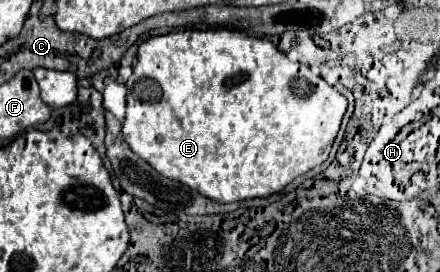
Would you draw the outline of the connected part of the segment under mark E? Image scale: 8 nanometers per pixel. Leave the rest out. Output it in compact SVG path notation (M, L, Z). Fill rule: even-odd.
M186 29L186 31L172 31L172 33L158 35L158 37L144 41L138 47L138 63L130 79L126 81L126 87L128 87L128 109L126 109L126 117L122 125L122 135L128 147L140 159L150 163L160 175L180 181L188 185L190 189L200 191L200 195L218 203L234 203L234 201L244 201L244 199L254 199L254 197L270 197L282 191L296 177L308 173L312 167L322 165L328 159L330 147L336 139L336 133L340 129L342 117L348 107L346 97L338 89L328 85L320 75L312 73L310 67L302 63L292 63L272 41L250 37L246 33L238 33L230 29L208 29L208 31Z

